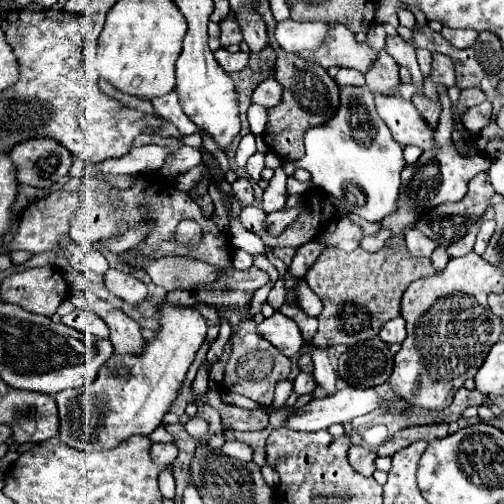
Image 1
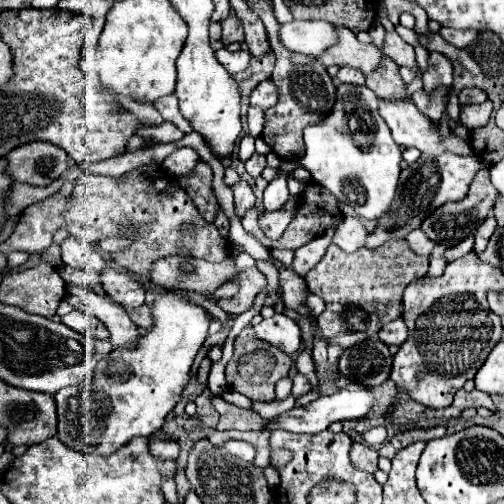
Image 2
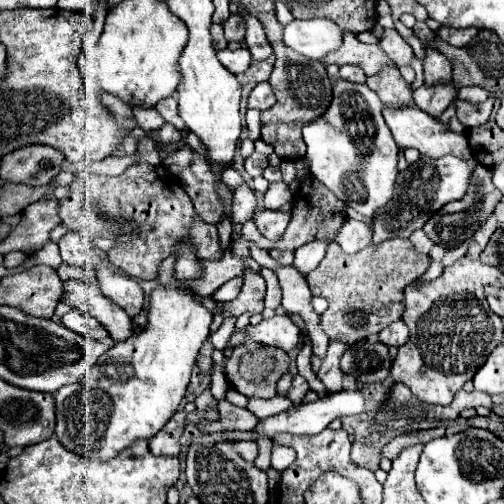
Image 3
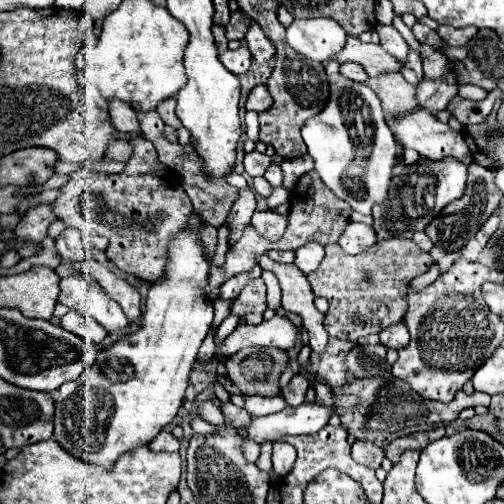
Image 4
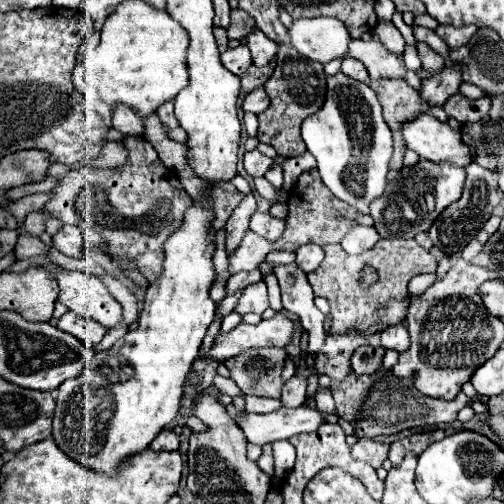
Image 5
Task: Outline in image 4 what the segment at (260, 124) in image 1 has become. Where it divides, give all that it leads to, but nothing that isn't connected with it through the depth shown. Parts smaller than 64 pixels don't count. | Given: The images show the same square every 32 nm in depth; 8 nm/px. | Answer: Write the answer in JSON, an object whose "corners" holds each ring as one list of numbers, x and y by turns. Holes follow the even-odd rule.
{"corners":[[246,112,244,122,246,122,246,134,248,134,248,138,256,142,256,138,258,138,258,114,256,112]]}

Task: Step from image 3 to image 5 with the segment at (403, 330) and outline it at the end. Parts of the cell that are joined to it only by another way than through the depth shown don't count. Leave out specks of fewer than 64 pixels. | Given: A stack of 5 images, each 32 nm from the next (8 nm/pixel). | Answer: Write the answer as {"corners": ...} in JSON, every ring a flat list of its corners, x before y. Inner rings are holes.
{"corners":[[396,324,396,326,390,326,386,328,382,334,380,334,380,340,382,340,382,346,388,350,396,350,396,352,406,352,410,348,410,336,408,336,408,330,404,324]]}

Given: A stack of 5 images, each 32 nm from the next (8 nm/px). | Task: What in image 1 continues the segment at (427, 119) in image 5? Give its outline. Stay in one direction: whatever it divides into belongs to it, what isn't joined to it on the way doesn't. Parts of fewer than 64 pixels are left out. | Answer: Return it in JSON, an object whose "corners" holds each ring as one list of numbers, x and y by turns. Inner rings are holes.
{"corners":[[376,94,376,110,380,118,390,128,394,140,402,146,418,146,424,152,434,152,434,128,420,116,410,100,400,96,380,96]]}

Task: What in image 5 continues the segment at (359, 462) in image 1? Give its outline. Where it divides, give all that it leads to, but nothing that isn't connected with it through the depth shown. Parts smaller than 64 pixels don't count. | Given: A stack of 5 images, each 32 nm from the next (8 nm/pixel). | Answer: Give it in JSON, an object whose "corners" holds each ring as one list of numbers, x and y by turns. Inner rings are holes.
{"corners":[[358,440,352,446,352,456,356,460,368,462,372,468,380,468,384,460,388,458,388,448,390,444,386,442,376,442,376,440]]}

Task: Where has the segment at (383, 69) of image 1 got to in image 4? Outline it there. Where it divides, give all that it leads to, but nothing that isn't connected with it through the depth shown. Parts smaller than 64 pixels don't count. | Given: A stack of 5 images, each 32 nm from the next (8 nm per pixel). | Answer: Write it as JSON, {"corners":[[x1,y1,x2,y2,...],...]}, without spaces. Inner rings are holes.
{"corners":[[400,74,370,78,368,86,378,94,386,118,392,118,392,116,398,118,402,114,408,114,420,108,416,100,416,88,408,84]]}

